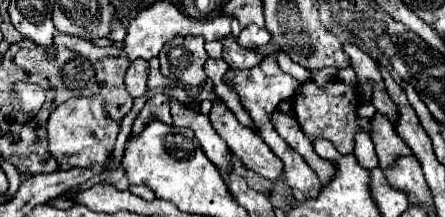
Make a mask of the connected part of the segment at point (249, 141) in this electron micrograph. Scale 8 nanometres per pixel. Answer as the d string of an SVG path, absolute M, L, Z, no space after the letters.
M216 99L210 109L210 121L218 135L226 141L230 151L240 157L246 167L260 173L266 179L278 179L282 173L282 161L262 141L262 137L248 125L242 125L224 101Z

